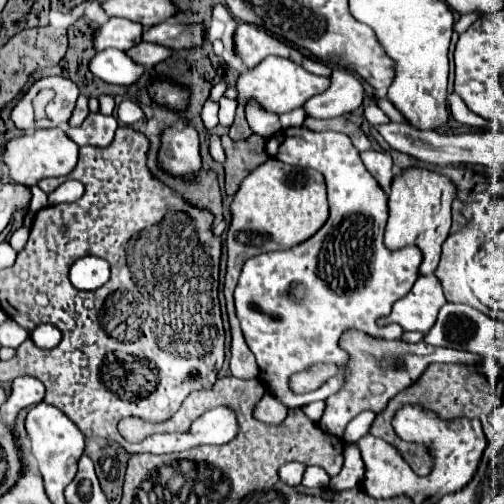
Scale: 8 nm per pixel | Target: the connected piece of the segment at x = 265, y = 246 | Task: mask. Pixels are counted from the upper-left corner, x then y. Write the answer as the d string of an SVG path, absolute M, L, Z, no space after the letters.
M268 159L266 163L258 165L258 169L250 171L250 175L242 181L238 193L230 205L232 223L226 233L226 249L228 249L228 269L226 269L226 285L224 295L228 301L228 317L232 329L232 357L230 357L230 371L238 379L256 379L258 365L254 355L250 353L248 345L244 343L232 295L238 285L238 277L242 271L242 263L250 257L268 251L290 249L308 237L312 237L328 219L328 201L326 201L326 185L324 177L314 169L302 169L294 165L282 165L280 161Z

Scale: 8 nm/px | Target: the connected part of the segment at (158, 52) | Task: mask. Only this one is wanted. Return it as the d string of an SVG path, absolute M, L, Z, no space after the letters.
M138 43L132 49L128 49L126 55L142 67L154 67L156 63L168 59L172 55L172 51L162 45L154 45L154 43Z

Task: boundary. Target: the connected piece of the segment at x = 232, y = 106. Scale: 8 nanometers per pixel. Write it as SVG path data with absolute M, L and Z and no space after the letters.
M222 97L220 99L220 111L218 111L218 117L220 117L220 125L226 125L226 127L230 127L232 125L232 121L234 121L234 113L236 113L236 101L234 99L226 99L226 97Z

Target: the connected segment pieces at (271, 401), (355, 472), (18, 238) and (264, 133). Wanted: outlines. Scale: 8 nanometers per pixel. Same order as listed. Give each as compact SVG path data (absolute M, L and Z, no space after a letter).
M266 388L258 407L256 407L256 417L260 421L282 421L287 416L287 413L288 407L282 405L276 399L274 393Z
M346 445L346 451L344 451L344 467L342 471L330 479L330 489L334 491L344 491L344 489L354 489L358 487L358 483L362 481L362 475L364 475L364 465L362 465L362 459L360 459L360 451L356 445Z
M24 227L16 229L16 231L12 233L12 237L10 237L10 245L12 245L16 251L20 251L22 245L26 245L26 241L28 241L28 229L24 229Z
M254 103L246 105L246 119L248 119L250 129L252 129L256 135L264 137L264 139L272 137L274 133L278 133L278 131L282 129L278 115L268 113L268 111L264 111L262 107L258 107L258 105L254 105Z

